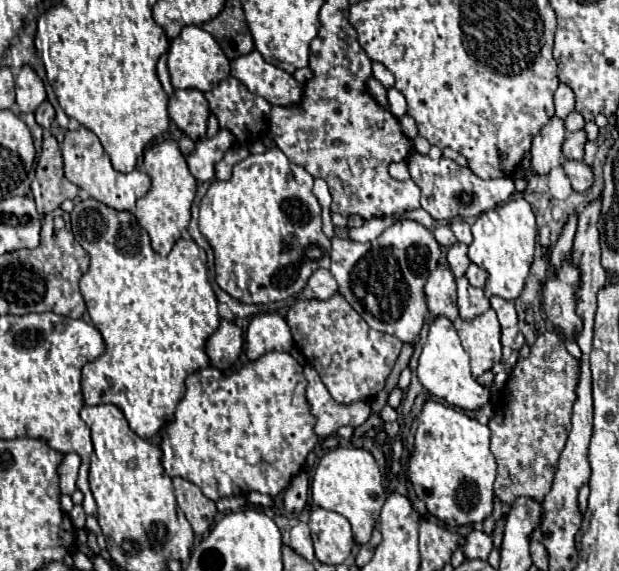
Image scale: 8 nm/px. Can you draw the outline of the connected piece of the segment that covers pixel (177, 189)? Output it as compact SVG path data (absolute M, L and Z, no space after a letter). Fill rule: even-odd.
M165 140L161 144L153 144L151 148L147 148L145 172L151 176L151 188L145 196L137 200L135 216L151 236L153 250L161 256L167 256L191 220L191 202L195 198L197 180L191 176L185 156L181 154L175 140Z

